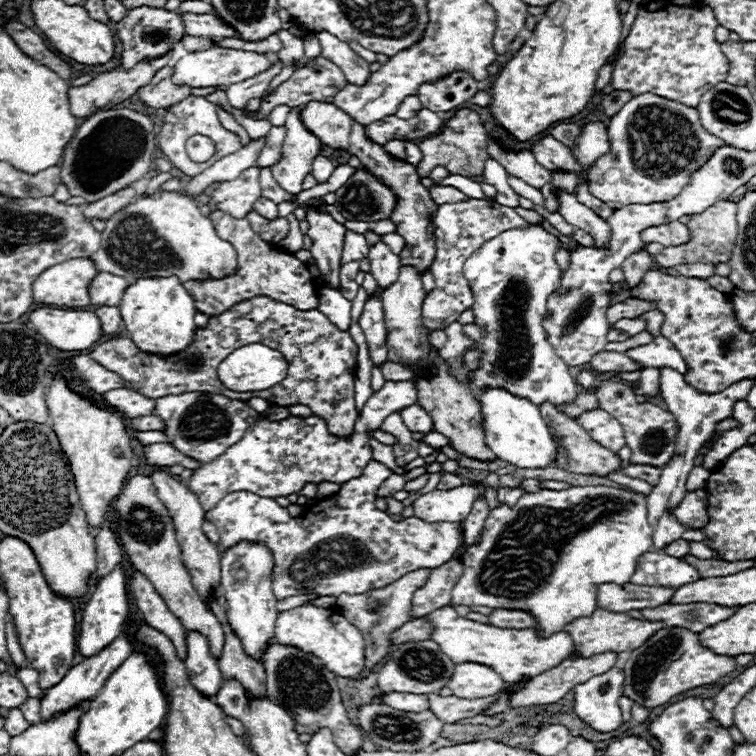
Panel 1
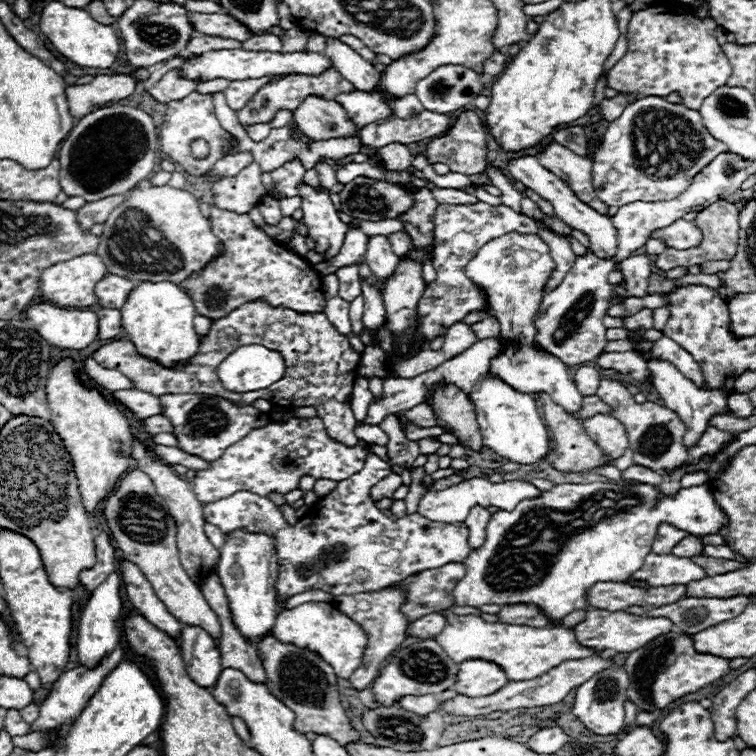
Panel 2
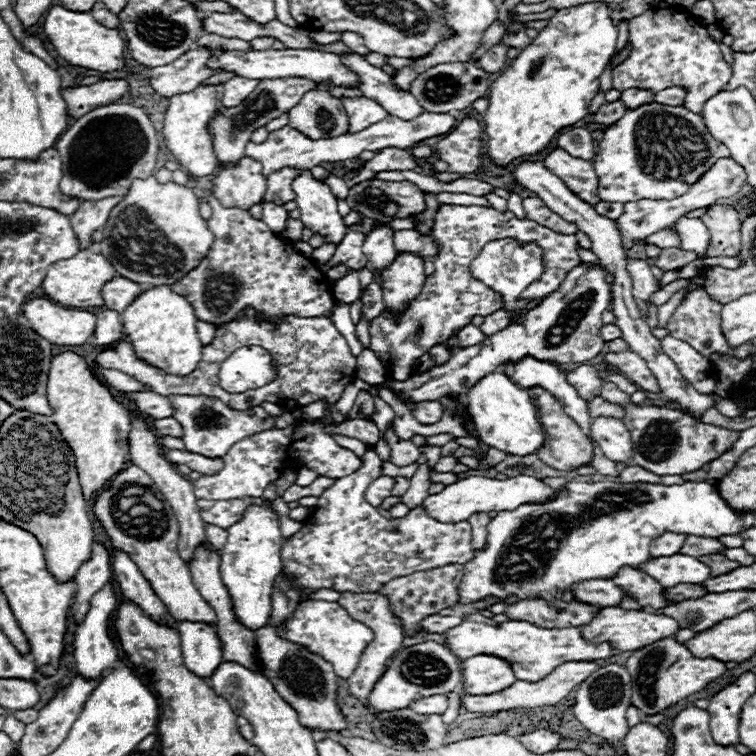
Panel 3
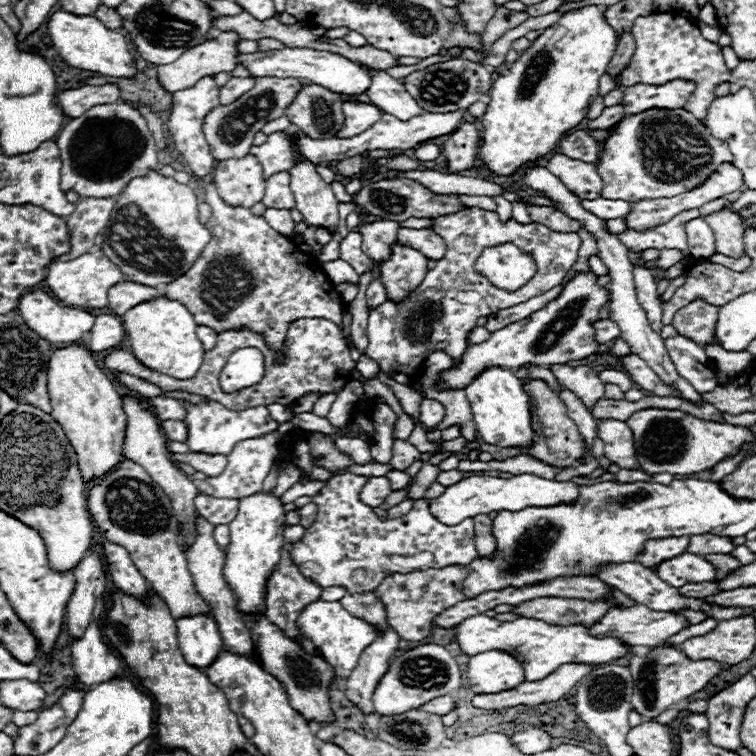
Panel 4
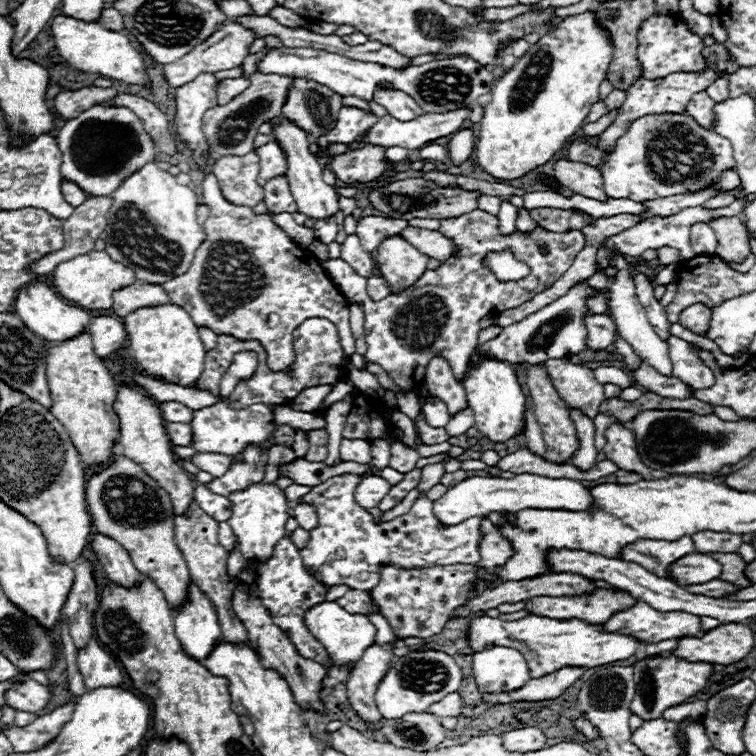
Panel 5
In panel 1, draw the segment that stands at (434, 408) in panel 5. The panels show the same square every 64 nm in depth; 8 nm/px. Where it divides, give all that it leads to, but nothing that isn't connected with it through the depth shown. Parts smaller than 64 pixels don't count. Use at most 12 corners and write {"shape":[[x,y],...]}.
{"shape":[[418,404],[400,410],[410,432],[430,432],[432,418]]}

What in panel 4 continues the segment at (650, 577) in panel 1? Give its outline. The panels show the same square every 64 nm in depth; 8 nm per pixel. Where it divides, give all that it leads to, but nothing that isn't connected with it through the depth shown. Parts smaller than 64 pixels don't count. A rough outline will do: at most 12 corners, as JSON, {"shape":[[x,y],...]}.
{"shape":[[696,554],[664,560],[656,576],[679,588],[716,578],[710,562]]}

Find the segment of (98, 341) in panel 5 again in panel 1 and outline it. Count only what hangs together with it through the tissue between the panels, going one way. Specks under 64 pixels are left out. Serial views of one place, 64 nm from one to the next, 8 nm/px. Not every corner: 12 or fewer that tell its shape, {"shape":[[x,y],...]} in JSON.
{"shape":[[98,306],[106,336],[118,332],[122,324],[118,306]]}

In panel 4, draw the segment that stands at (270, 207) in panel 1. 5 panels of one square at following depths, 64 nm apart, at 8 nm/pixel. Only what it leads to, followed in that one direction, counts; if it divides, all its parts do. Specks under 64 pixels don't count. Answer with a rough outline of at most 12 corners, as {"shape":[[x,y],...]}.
{"shape":[[264,210],[264,220],[280,234],[292,236],[290,210]]}

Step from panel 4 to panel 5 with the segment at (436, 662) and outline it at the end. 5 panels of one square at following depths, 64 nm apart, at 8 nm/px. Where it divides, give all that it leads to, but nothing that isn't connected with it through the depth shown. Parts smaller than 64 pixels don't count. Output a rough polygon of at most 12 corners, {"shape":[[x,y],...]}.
{"shape":[[434,648],[396,658],[376,692],[388,720],[458,692],[462,670]]}

